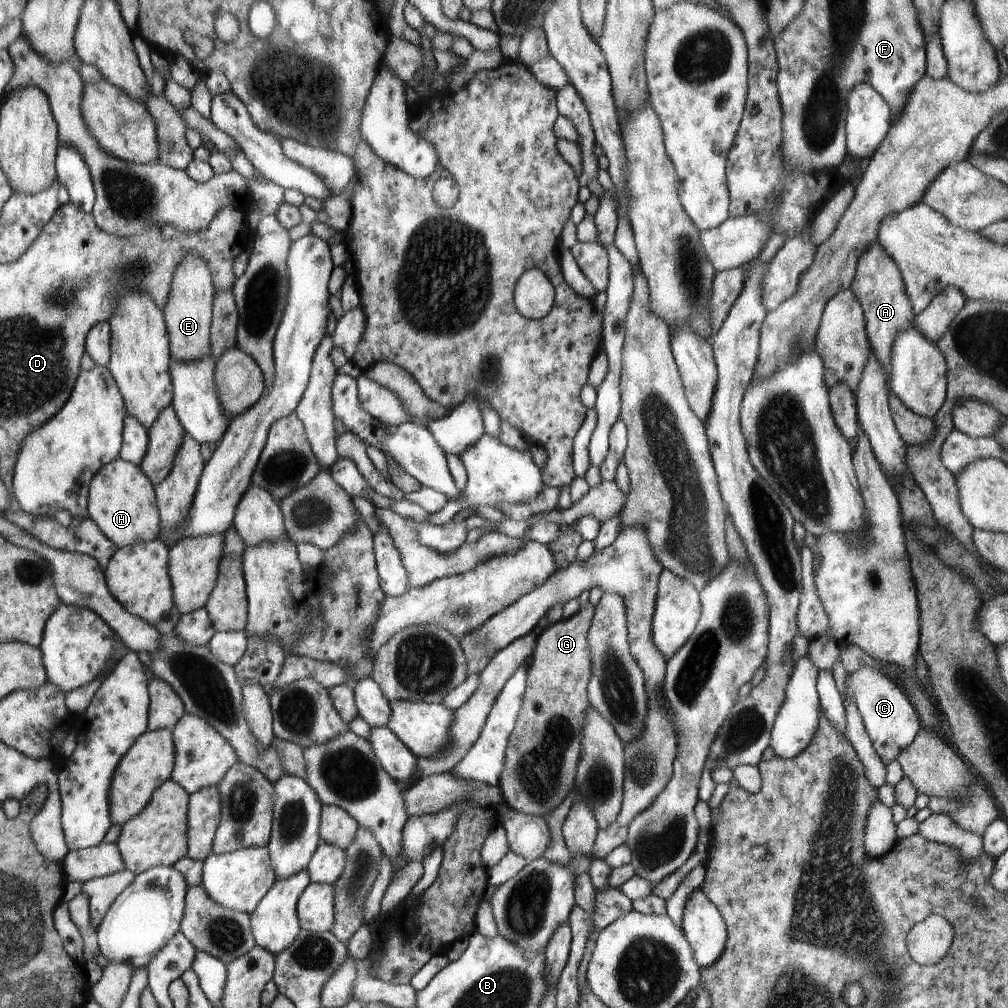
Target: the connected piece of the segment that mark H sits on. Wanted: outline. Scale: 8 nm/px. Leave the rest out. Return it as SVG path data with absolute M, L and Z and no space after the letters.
M114 458L112 462L104 464L89 483L88 517L118 549L155 541L160 530L155 486L140 467L123 458Z

